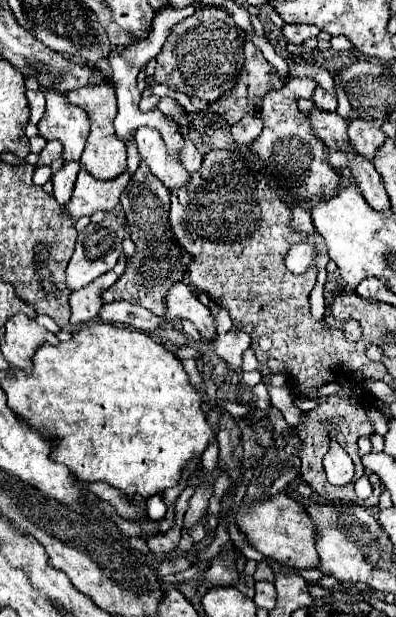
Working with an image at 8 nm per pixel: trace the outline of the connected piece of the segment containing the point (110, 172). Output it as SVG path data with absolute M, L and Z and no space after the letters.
M103 82L99 86L83 86L79 90L69 92L69 102L83 108L89 116L91 130L85 142L85 150L81 154L81 164L93 178L97 180L113 180L115 176L123 174L127 170L127 152L125 144L117 138L113 130L113 116L117 114L117 104L115 104L115 90L109 82Z

